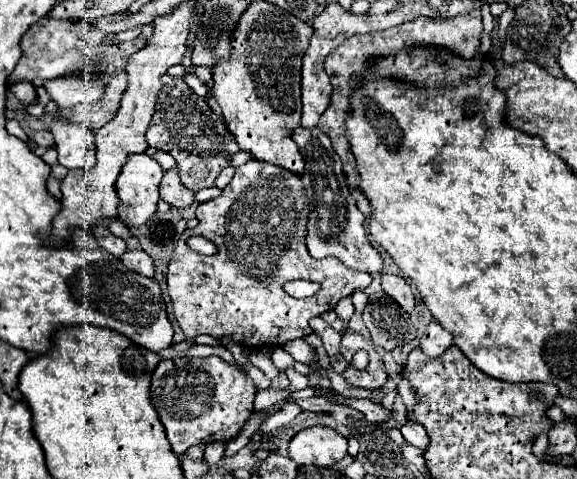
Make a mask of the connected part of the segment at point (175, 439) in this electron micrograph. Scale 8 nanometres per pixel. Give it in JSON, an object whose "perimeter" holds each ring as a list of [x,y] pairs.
{"perimeter":[[[189,356],[161,360],[151,376],[151,404],[155,406],[171,450],[177,456],[195,444],[227,444],[233,440],[255,410],[255,394],[257,388],[253,380],[219,356],[209,356],[205,362]]]}

